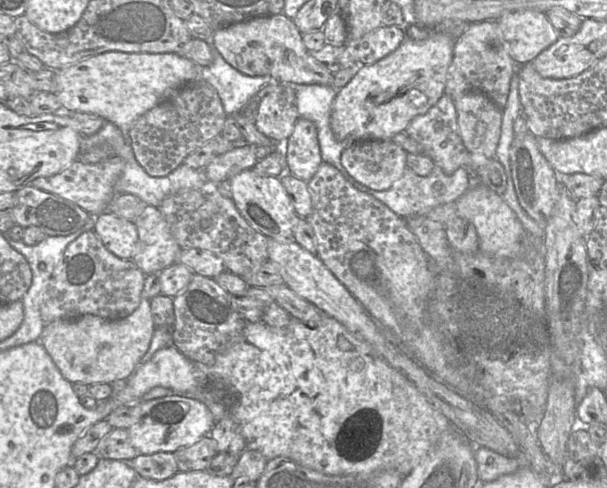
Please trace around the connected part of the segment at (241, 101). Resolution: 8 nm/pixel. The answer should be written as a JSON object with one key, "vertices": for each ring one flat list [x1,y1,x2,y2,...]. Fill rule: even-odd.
{"vertices":[[212,36,206,42,209,44,213,53,213,62,207,67,200,67,200,78,209,83,217,91,225,113,228,116,233,116,243,111,251,98,265,86,278,83,274,82,271,76,249,76,239,72,228,64,215,48]]}

